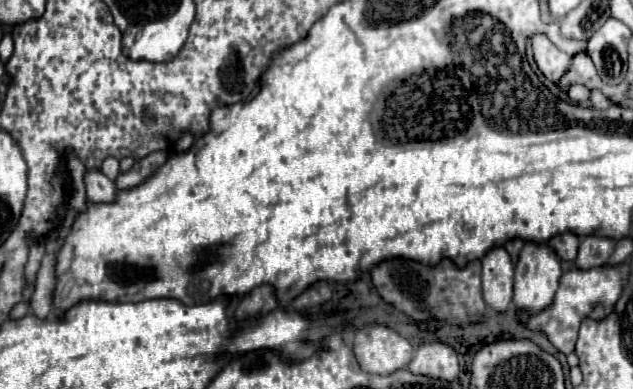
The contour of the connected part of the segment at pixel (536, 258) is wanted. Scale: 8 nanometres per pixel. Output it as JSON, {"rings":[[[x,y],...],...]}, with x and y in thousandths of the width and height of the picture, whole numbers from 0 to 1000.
{"rings":[[[829,625],[823,656],[820,656],[820,676],[814,686],[814,794],[820,794],[823,815],[839,815],[839,805],[855,805],[858,794],[864,794],[864,784],[870,784],[874,763],[877,763],[877,743],[883,738],[883,712],[889,707],[886,697],[886,676],[883,661],[877,656],[874,640],[867,640],[864,630],[845,630],[845,625]]]}

